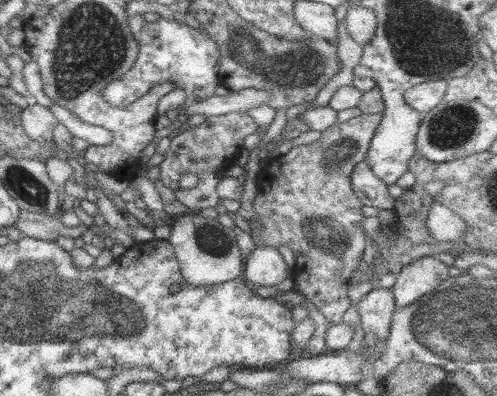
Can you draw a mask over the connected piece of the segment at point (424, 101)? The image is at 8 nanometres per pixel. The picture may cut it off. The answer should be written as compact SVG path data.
M433 80L414 85L405 91L405 102L423 115L443 101L447 86L448 80Z

